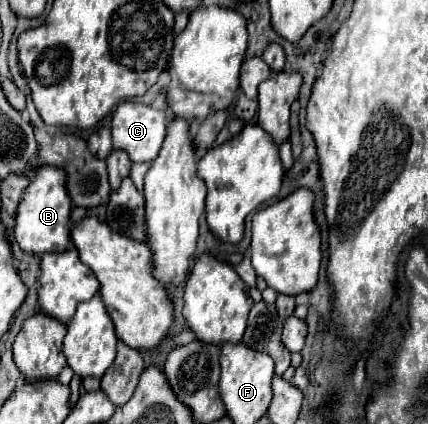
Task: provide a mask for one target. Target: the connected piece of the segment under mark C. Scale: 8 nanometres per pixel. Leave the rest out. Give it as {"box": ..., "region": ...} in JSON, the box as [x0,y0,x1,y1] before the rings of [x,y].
{"box":[112,101,166,163],"region":[[[122,101],[116,107],[112,115],[112,149],[126,151],[132,163],[154,161],[164,143],[164,137],[166,137],[166,115],[162,109],[134,101]]]}

